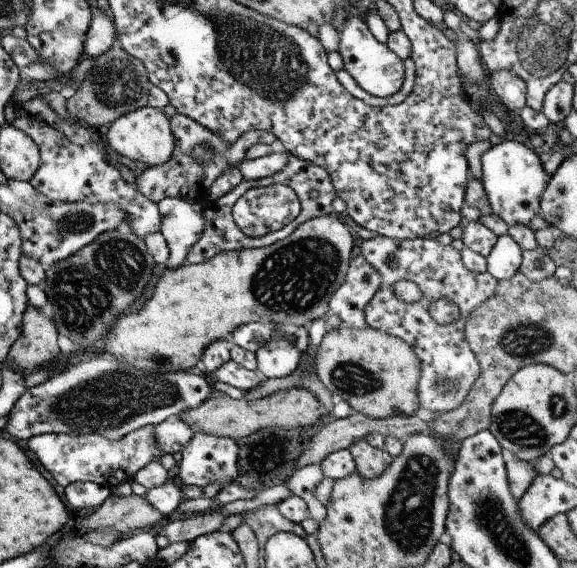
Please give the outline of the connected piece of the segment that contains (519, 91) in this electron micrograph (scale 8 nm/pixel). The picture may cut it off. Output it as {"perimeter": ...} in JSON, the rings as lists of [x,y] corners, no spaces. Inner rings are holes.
{"perimeter":[[[506,69],[489,72],[489,76],[492,89],[508,110],[518,112],[527,105],[527,87],[522,78]]]}

